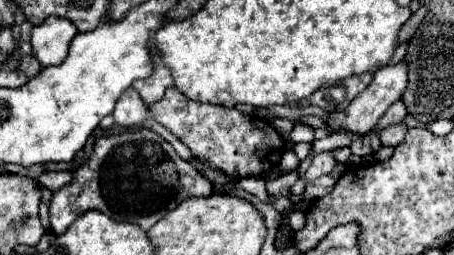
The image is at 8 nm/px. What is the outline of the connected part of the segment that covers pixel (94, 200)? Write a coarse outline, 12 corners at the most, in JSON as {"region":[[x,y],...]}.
{"region":[[143,128],[97,138],[53,194],[57,236],[87,210],[149,230],[213,184]]}

